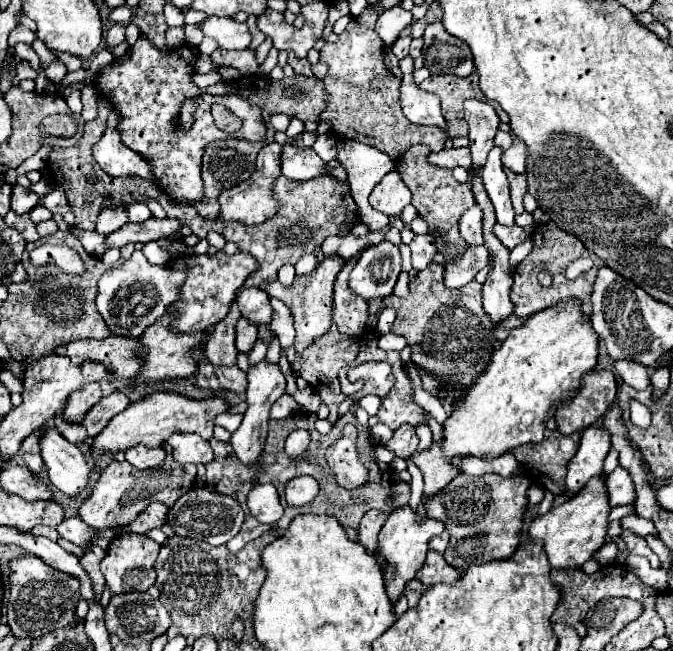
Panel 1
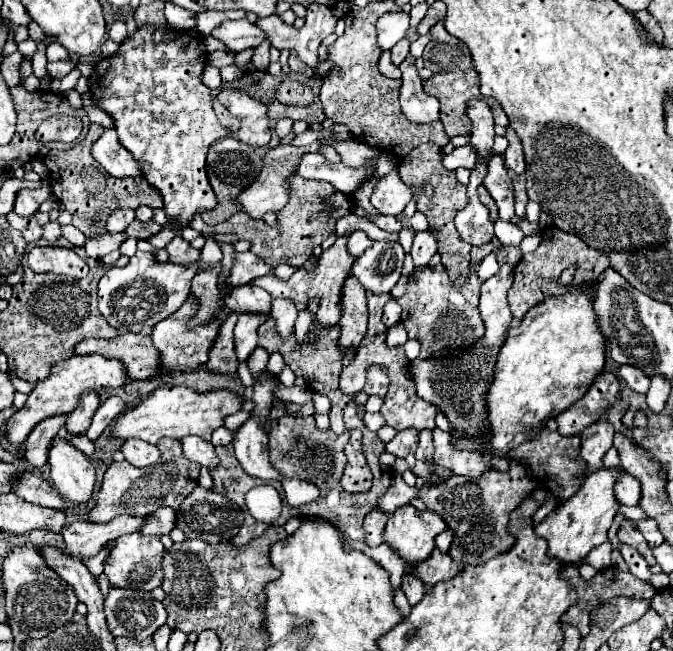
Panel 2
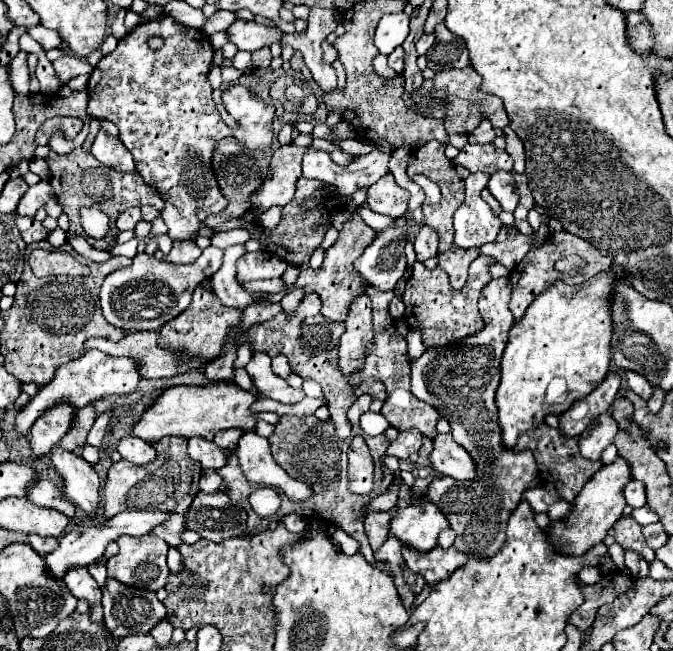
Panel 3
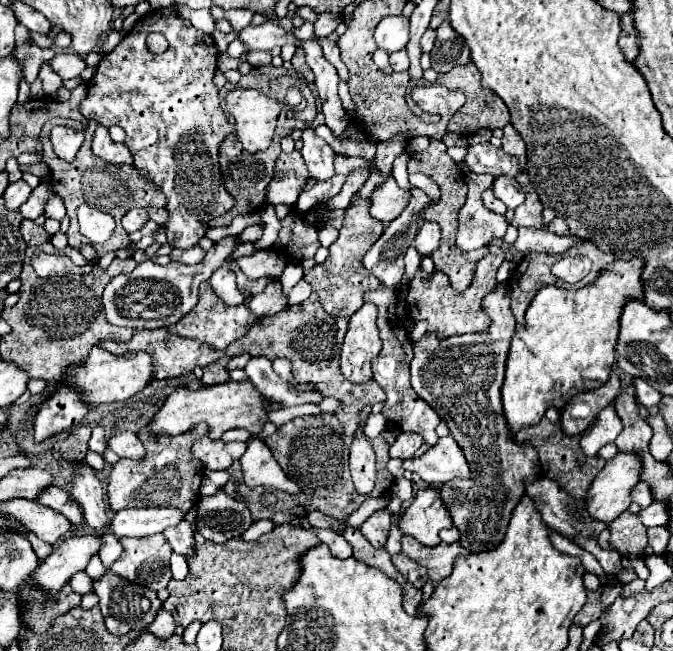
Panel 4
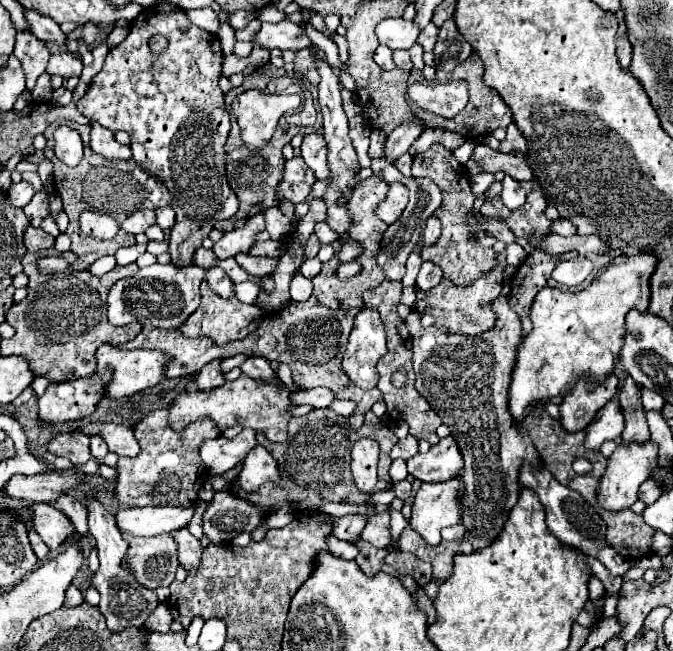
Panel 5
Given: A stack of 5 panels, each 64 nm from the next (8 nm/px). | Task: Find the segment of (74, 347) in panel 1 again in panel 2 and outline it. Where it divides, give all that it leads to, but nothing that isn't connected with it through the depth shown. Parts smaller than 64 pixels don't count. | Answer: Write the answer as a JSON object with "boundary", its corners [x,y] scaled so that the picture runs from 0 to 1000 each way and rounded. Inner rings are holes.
{"boundary":[[[178,513],[166,522],[125,522],[113,531],[110,544],[149,544],[181,556],[193,584],[211,584],[235,575],[235,541],[223,516]]]}

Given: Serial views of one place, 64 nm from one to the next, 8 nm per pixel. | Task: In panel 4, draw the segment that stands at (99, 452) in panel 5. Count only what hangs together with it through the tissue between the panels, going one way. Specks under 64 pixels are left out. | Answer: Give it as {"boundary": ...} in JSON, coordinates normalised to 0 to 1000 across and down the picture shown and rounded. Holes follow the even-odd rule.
{"boundary":[[[143,651],[137,657],[137,670],[134,670],[134,691],[140,694],[155,694],[158,691],[158,673],[155,673],[155,654]]]}

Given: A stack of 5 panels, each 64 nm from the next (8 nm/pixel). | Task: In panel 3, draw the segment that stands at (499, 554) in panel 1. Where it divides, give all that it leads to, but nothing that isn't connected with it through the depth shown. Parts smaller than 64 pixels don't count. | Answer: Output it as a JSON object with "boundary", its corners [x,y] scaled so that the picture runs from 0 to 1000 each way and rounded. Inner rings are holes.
{"boundary":[[[755,424],[746,427],[734,427],[728,430],[713,455],[710,475],[721,496],[721,504],[713,513],[695,516],[684,525],[675,525],[669,531],[657,531],[657,535],[633,535],[630,544],[618,553],[612,553],[612,605],[621,614],[630,614],[636,621],[642,621],[645,627],[651,627],[654,639],[663,642],[672,654],[672,670],[675,676],[689,685],[698,700],[704,704],[704,710],[710,713],[710,728],[704,737],[675,737],[675,734],[645,734],[636,743],[636,753],[627,759],[627,765],[639,768],[642,774],[648,774],[648,780],[654,780],[654,786],[663,793],[663,799],[669,802],[669,811],[678,817],[678,833],[675,842],[684,845],[686,851],[695,851],[695,857],[728,857],[737,848],[743,848],[743,842],[752,833],[752,802],[758,786],[773,774],[776,759],[785,750],[793,750],[802,743],[802,731],[799,731],[799,719],[793,710],[790,694],[761,694],[746,688],[743,679],[743,654],[737,645],[737,621],[734,621],[734,602],[737,593],[743,587],[743,550],[749,541],[749,531],[755,525],[755,507],[764,498],[764,485],[755,476],[755,464],[758,464],[758,439],[755,439]],[[591,728],[587,731],[590,731],[587,733],[587,740],[579,747],[579,750],[577,750],[577,756],[574,756],[574,759],[568,759],[568,762],[556,765],[556,768],[553,768],[553,774],[547,774],[547,780],[544,780],[547,786],[556,786],[556,783],[559,783],[559,786],[578,786],[590,779],[593,759],[590,740],[594,740],[597,736]]]}

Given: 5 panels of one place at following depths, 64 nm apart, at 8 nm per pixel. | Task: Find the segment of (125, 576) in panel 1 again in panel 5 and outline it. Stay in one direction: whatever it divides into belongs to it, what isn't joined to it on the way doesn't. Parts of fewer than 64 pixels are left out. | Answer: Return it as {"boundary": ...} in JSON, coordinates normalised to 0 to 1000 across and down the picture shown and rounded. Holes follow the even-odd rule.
{"boundary":[[[250,820],[229,826],[190,823],[190,863],[187,873],[217,903],[232,906],[259,891],[264,869],[262,833]]]}

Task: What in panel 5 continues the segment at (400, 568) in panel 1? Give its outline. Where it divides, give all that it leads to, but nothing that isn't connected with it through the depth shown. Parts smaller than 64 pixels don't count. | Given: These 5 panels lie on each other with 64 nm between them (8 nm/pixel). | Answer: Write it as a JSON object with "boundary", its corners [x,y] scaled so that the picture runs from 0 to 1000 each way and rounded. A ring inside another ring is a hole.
{"boundary":[[[675,734],[651,743],[627,743],[618,756],[606,808],[636,836],[654,833],[654,814],[660,808],[678,808],[684,802],[684,743]]]}

